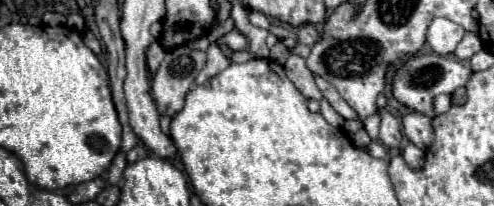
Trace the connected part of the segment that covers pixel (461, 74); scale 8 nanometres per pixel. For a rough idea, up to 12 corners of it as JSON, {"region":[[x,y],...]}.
{"region":[[439,54],[411,56],[393,96],[435,116],[435,96],[467,84],[471,68]]}

